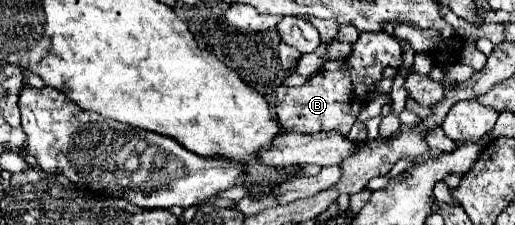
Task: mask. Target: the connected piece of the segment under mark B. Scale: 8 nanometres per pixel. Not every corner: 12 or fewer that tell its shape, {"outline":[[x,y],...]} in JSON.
{"outline":[[362,32],[350,70],[278,86],[284,130],[348,134],[354,102],[402,64],[392,34]]}

